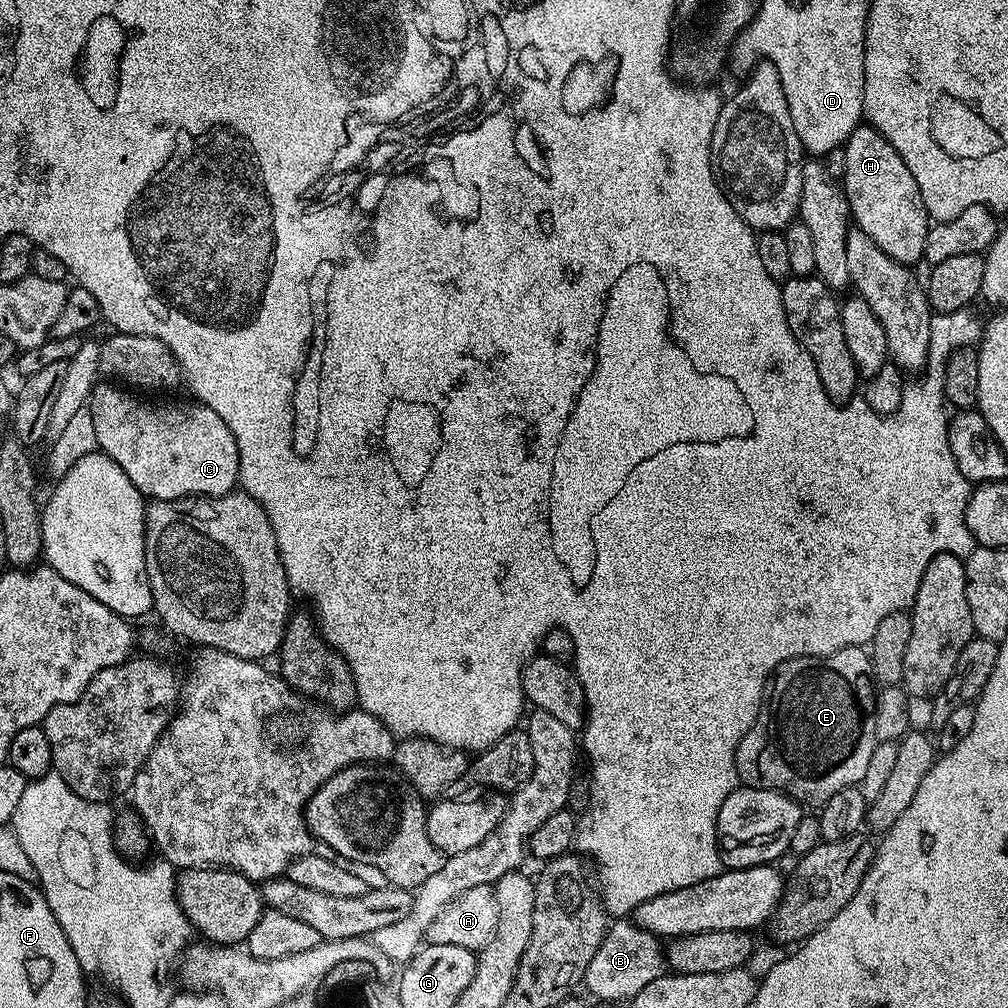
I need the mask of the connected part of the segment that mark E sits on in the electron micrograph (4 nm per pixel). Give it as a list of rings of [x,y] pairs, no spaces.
[[[860,646],[843,648],[829,656],[799,656],[779,664],[772,671],[754,726],[740,740],[736,751],[737,777],[756,788],[752,790],[783,794],[815,806],[825,804],[838,790],[859,785],[878,743],[874,734],[877,689],[872,684],[872,658]]]

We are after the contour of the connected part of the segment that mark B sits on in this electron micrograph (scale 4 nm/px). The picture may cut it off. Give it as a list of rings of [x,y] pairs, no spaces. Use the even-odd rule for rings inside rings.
[[[620,918],[609,927],[604,935],[602,946],[590,958],[590,966],[586,966],[583,987],[588,987],[592,996],[600,1000],[624,1000],[631,1001],[637,996],[654,978],[665,975],[666,952],[661,941],[652,932],[639,928],[631,919]]]

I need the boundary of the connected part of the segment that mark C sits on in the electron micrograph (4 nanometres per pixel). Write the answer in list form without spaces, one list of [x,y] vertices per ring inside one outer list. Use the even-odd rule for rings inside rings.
[[[100,382],[93,388],[86,407],[92,412],[99,451],[114,458],[114,462],[118,462],[118,466],[126,470],[126,478],[134,482],[139,492],[152,500],[183,500],[185,496],[225,496],[237,487],[240,479],[238,442],[234,442],[230,426],[226,426],[226,422],[222,422],[222,418],[218,418],[214,410],[199,402],[151,404],[136,396],[139,395],[133,394],[127,387]]]

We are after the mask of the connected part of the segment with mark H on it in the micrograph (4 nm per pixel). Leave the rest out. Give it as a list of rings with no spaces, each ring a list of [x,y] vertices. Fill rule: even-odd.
[[[861,122],[850,134],[844,144],[846,154],[846,170],[842,179],[844,197],[848,200],[848,210],[855,227],[861,228],[870,238],[874,238],[881,250],[886,250],[890,258],[909,266],[916,266],[924,260],[926,250],[926,234],[930,227],[930,209],[922,202],[922,194],[918,190],[918,182],[914,182],[914,174],[910,174],[906,162],[902,162],[900,152],[886,142],[886,138],[867,122]]]

